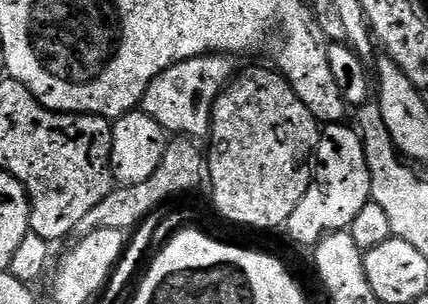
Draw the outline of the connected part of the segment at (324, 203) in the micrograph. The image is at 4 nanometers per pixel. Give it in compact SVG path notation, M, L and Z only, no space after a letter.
M332 122L319 131L319 143L315 145L313 155L313 173L311 183L293 216L289 216L285 233L295 242L307 248L314 247L326 234L336 234L338 230L347 230L357 217L357 212L371 201L369 184L369 164L365 160L365 148L354 125Z

